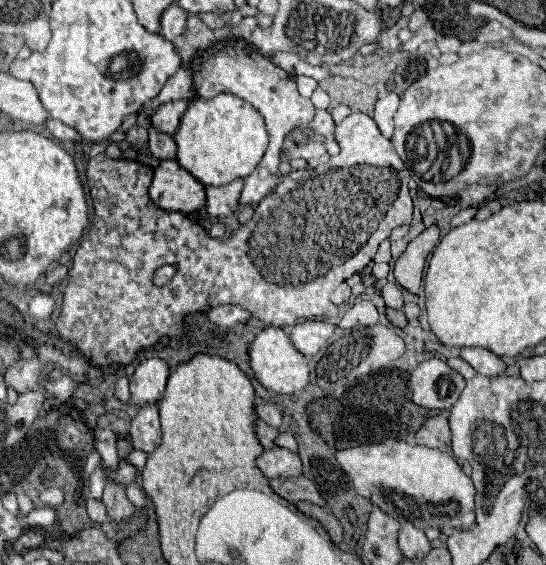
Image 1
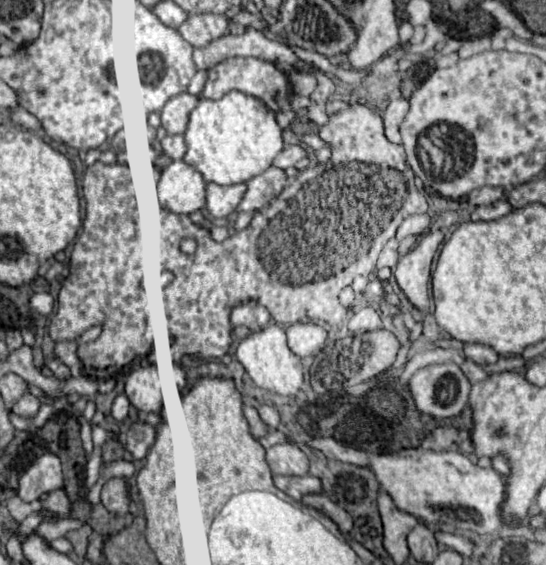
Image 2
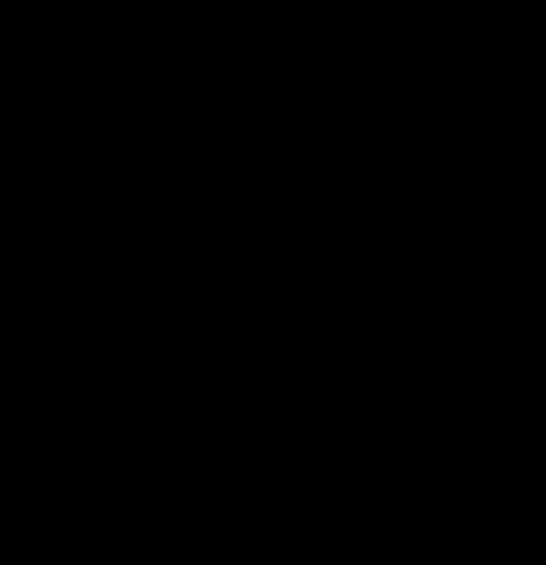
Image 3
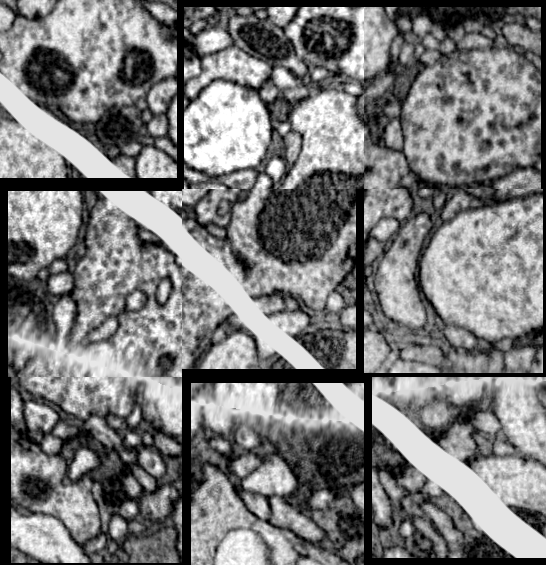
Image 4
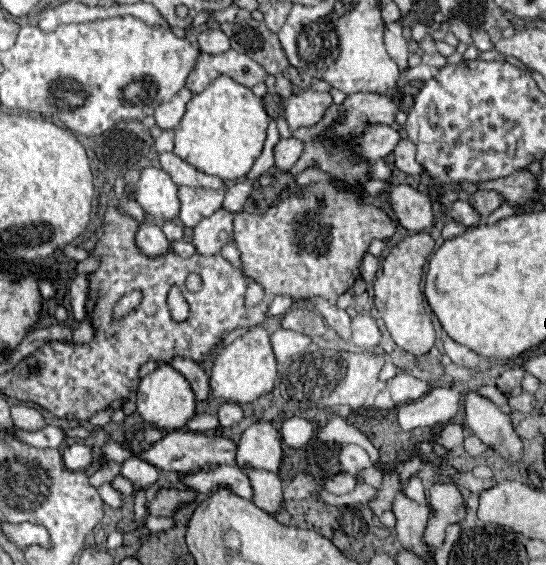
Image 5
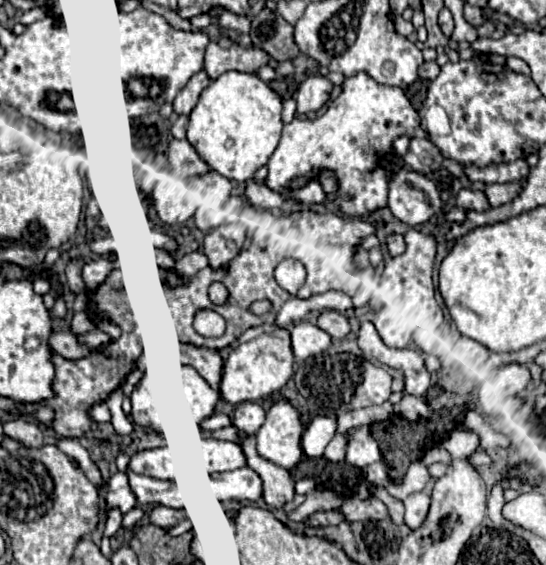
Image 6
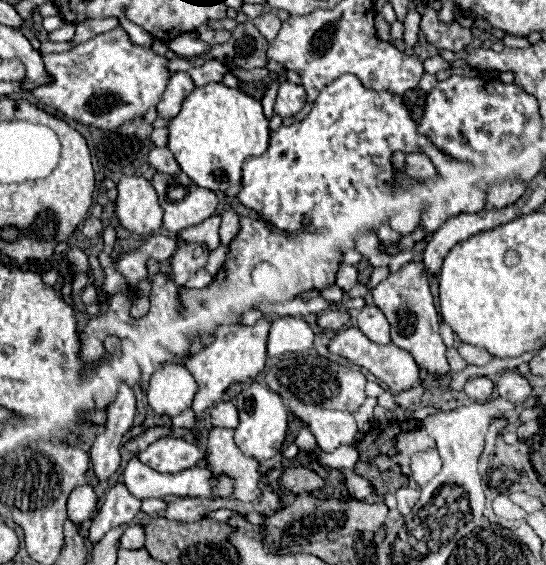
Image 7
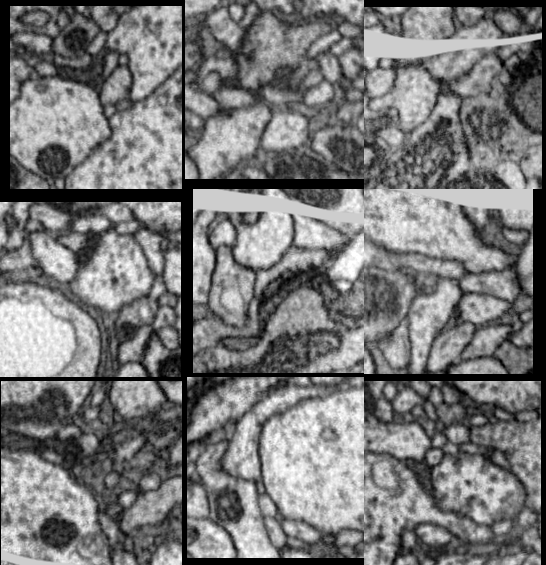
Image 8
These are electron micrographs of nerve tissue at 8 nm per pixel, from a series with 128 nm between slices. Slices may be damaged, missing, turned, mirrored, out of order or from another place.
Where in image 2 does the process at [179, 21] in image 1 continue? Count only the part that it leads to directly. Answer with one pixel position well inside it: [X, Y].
[171, 15]

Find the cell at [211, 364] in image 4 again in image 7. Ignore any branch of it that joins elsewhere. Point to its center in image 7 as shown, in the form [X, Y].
[238, 358]

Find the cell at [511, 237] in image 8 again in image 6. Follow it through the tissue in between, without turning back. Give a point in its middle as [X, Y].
[217, 421]

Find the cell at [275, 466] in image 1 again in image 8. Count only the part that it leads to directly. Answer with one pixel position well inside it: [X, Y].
[266, 229]

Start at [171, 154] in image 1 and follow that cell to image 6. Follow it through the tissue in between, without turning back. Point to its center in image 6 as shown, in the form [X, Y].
[179, 129]

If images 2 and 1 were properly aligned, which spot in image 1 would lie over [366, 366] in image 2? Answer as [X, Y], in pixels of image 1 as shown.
[363, 366]

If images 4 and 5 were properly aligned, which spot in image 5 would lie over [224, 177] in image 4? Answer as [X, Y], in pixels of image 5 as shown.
[223, 179]

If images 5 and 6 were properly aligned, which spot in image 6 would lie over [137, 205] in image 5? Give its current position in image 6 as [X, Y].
[160, 205]

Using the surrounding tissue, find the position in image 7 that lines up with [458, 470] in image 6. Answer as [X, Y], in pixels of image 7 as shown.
[450, 465]

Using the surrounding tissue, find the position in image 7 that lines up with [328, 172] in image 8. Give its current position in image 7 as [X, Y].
[330, 373]

